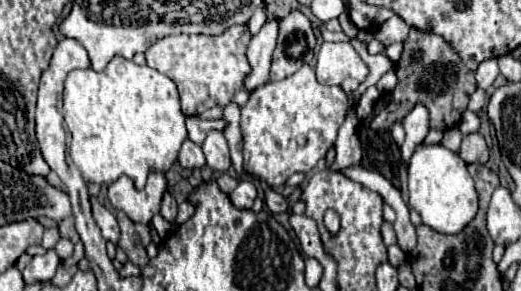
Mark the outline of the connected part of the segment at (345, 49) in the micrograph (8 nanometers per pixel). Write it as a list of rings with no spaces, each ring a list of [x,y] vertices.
[[[323,42],[315,72],[319,84],[337,84],[349,94],[367,78],[369,68],[349,42]]]

